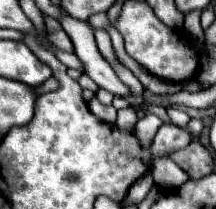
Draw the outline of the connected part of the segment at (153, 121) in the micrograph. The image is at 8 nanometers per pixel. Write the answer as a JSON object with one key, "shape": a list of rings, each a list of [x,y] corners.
{"shape":[[[146,114],[142,120],[136,122],[136,128],[134,128],[134,136],[140,140],[140,144],[150,144],[154,140],[154,134],[156,130],[162,126],[162,120],[154,114]]]}

